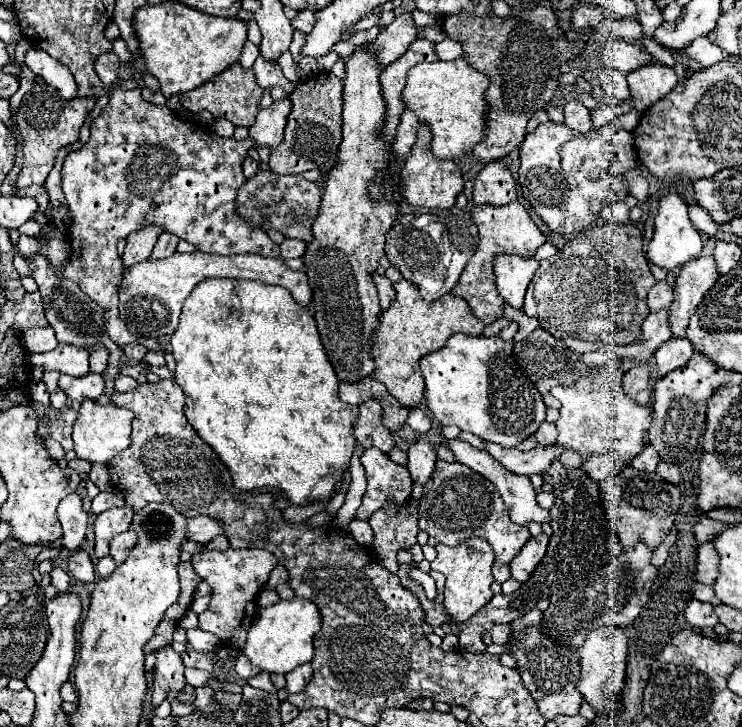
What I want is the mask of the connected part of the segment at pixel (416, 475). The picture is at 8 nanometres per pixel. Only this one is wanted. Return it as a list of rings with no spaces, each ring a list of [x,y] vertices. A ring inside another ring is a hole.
[[[428,439],[416,441],[408,449],[408,471],[412,475],[412,481],[424,485],[434,471],[436,459],[438,459],[436,457],[436,445],[432,441],[428,441]]]

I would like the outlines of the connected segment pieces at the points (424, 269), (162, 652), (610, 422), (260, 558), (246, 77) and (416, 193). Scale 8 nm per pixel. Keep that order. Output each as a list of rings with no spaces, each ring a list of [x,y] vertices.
[[[424,213],[414,217],[408,225],[396,223],[386,233],[386,257],[400,275],[418,287],[424,301],[436,301],[450,293],[458,283],[464,265],[478,249],[478,227],[470,219],[470,213],[458,217],[442,213]]]
[[[170,645],[158,649],[156,665],[154,665],[152,703],[160,705],[166,699],[168,691],[182,691],[184,685],[186,685],[186,681],[184,681],[182,657]]]
[[[598,367],[592,375],[580,379],[574,387],[554,387],[552,395],[562,403],[560,419],[556,421],[558,443],[580,455],[610,453],[630,465],[630,461],[644,449],[646,433],[650,429],[650,409],[628,399],[622,391],[622,369]]]
[[[228,549],[228,551],[206,551],[192,557],[196,573],[212,587],[212,599],[204,613],[198,615],[198,629],[210,631],[222,639],[224,645],[242,649],[246,633],[256,617],[256,597],[266,585],[270,571],[278,565],[276,557],[264,549]]]
[[[240,63],[232,65],[228,71],[220,73],[218,77],[210,79],[208,83],[204,83],[202,87],[196,87],[184,95],[180,95],[180,103],[184,109],[188,109],[190,113],[200,113],[200,111],[210,111],[212,117],[216,119],[228,119],[234,125],[244,125],[250,127],[258,115],[258,101],[262,99],[264,89],[260,89],[256,85],[254,79],[254,71],[244,71],[240,67]]]
[[[418,127],[418,141],[414,143],[408,159],[402,167],[402,197],[408,205],[420,207],[420,209],[452,209],[456,203],[456,197],[464,189],[464,179],[454,161],[440,161],[428,151],[428,143],[432,141],[432,133],[428,127]]]

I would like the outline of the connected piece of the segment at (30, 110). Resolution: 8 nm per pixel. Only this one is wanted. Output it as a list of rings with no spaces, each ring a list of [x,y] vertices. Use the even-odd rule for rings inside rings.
[[[36,85],[24,95],[22,105],[14,115],[20,135],[24,139],[24,167],[16,181],[18,189],[30,187],[30,185],[44,185],[50,169],[54,167],[56,151],[64,145],[78,141],[78,131],[92,107],[94,107],[94,99],[76,97],[72,101],[66,101],[50,85],[44,85],[44,87]]]

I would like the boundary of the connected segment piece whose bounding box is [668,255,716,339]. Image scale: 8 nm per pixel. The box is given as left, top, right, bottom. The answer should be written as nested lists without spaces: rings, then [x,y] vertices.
[[[704,255],[688,261],[678,277],[674,287],[674,301],[668,311],[668,323],[672,329],[672,337],[686,337],[686,327],[692,311],[700,305],[704,295],[716,283],[716,267],[712,263],[712,255]]]

